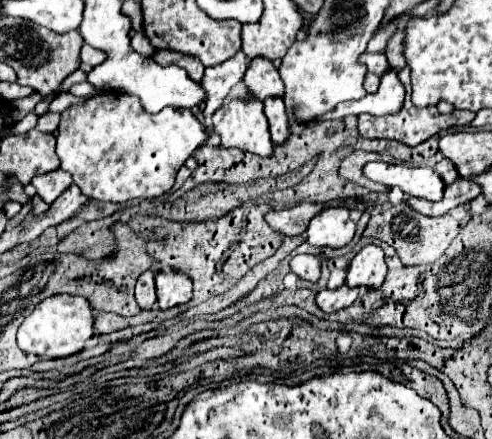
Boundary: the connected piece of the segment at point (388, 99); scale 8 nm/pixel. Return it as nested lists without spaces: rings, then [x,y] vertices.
[[[388,70],[382,80],[380,86],[374,94],[366,94],[360,100],[352,100],[352,102],[342,102],[342,106],[336,106],[336,110],[332,110],[330,114],[326,114],[326,118],[322,120],[338,120],[338,118],[346,118],[348,114],[374,114],[374,116],[388,116],[388,114],[398,114],[398,110],[402,110],[404,104],[404,86],[398,80],[396,70]]]

